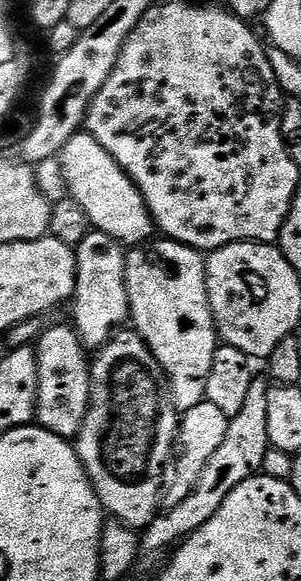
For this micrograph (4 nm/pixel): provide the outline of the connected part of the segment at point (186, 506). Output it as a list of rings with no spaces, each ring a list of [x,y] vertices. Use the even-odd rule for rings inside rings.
[[[253,378],[250,393],[246,393],[246,401],[238,412],[238,417],[228,420],[226,441],[218,445],[214,457],[210,457],[206,469],[202,469],[202,477],[196,483],[196,490],[186,497],[186,501],[167,508],[166,513],[157,514],[156,520],[143,528],[142,547],[145,552],[175,548],[202,525],[206,525],[206,521],[210,521],[210,517],[218,513],[222,501],[226,501],[226,497],[230,497],[230,493],[234,493],[234,489],[238,489],[242,481],[251,479],[263,468],[264,458],[270,450],[266,429],[266,397],[270,383],[267,378],[264,379]]]

